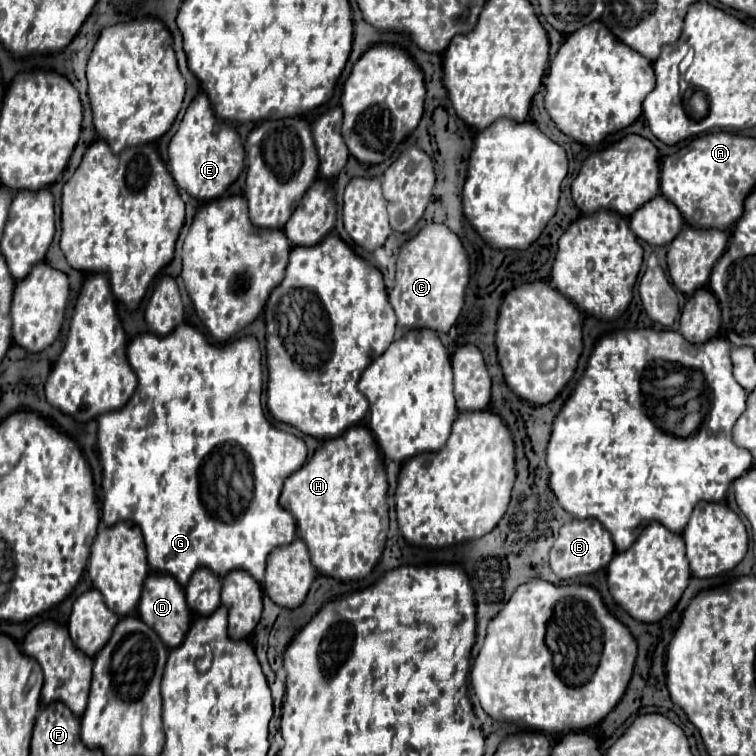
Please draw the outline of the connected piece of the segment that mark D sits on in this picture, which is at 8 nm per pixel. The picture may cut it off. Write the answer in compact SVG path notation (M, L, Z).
M150 573L150 577L146 579L146 585L142 589L142 599L138 605L138 615L142 621L146 621L146 625L150 625L162 637L164 645L170 649L182 645L192 623L184 589L174 581L174 577L162 573Z

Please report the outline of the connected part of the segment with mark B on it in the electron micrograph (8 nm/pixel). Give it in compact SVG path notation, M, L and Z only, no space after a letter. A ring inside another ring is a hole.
M574 519L562 525L560 535L550 549L550 567L558 575L558 579L574 579L604 569L612 561L614 553L616 549L610 533L596 519Z

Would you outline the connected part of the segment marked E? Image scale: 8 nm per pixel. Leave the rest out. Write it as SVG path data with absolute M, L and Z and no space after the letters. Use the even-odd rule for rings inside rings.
M198 93L170 141L168 157L170 173L180 189L184 189L198 201L214 201L222 197L224 191L240 177L246 153L242 143L238 143L236 129L230 123L214 117L208 97L204 93Z

